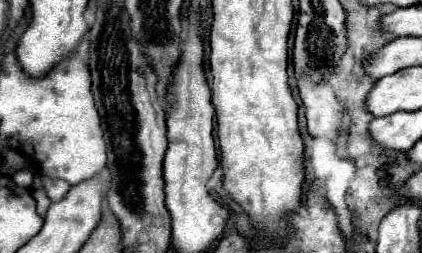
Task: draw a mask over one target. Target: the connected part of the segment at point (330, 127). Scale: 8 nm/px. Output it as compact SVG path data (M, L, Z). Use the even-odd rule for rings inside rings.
M307 78L299 80L299 96L307 110L307 132L313 138L339 138L343 114L339 116L339 102L329 84L311 84Z

